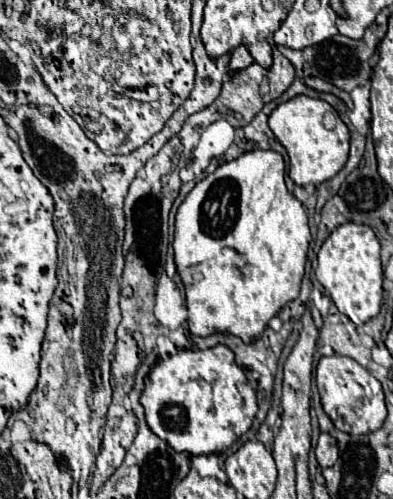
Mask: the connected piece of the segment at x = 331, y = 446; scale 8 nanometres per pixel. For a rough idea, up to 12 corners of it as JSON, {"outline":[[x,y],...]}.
{"outline":[[321,434],[315,456],[321,468],[339,458],[335,438]]}

